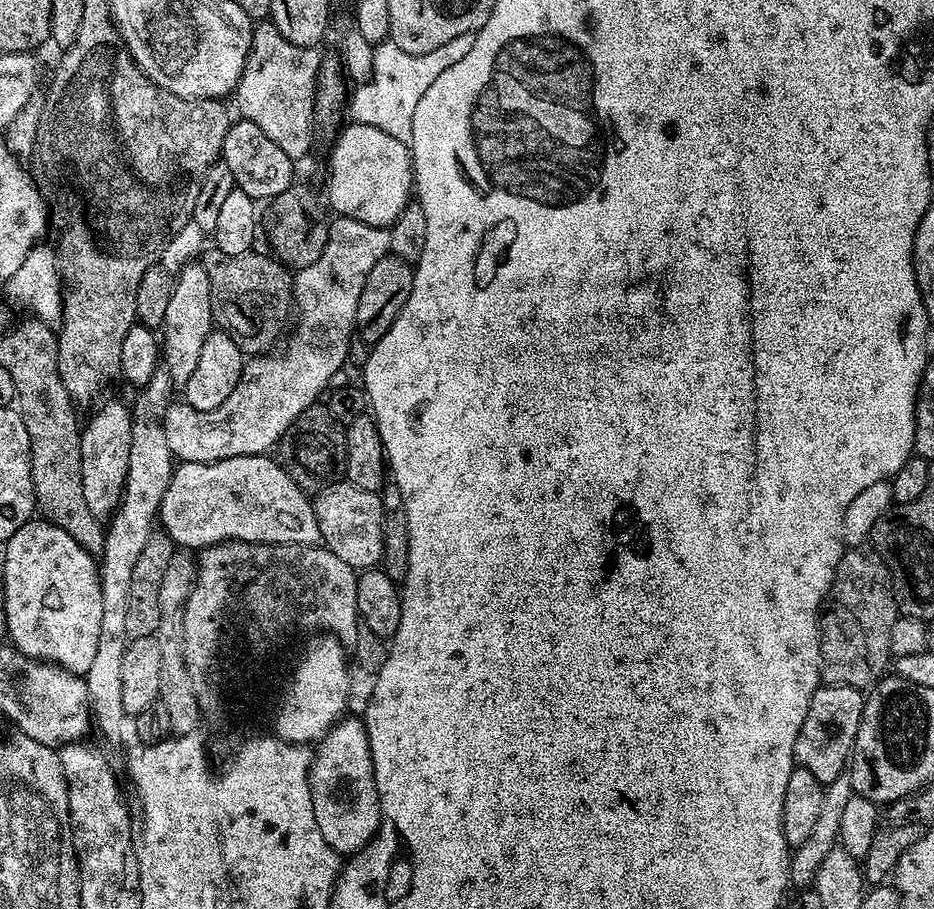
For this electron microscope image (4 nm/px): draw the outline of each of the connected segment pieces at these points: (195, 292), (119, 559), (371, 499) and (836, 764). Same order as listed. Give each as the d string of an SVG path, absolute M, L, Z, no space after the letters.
M193 262L175 273L175 284L162 325L162 368L177 389L184 389L186 382L198 367L202 345L214 330L212 303L210 302L210 278L203 263Z
M137 419L132 426L132 441L130 442L130 466L126 466L126 482L120 505L110 517L104 533L104 553L98 557L100 569L100 585L102 586L102 627L98 630L98 654L94 654L94 663L86 673L89 689L112 688L118 690L122 686L122 654L128 645L126 634L126 613L130 602L130 577L134 575L134 566L138 562L138 554L146 547L146 542L154 535L153 526L160 515L160 503L166 488L170 485L174 469L174 457L166 442L164 425L159 419Z
M337 482L315 493L314 505L323 547L329 548L346 566L357 570L377 567L384 558L384 502L377 493L347 482Z
M824 684L810 698L810 710L806 710L802 730L798 730L798 738L794 742L795 763L810 770L820 784L826 786L834 782L834 778L845 775L864 713L865 699L861 689L845 684Z

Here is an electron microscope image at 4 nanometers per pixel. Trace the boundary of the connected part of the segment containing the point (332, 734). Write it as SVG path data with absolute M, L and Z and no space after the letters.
M360 718L348 719L341 719L339 725L331 728L315 745L314 759L312 765L308 767L308 785L314 814L318 818L318 830L322 830L322 838L326 838L332 849L344 858L356 855L366 842L373 839L374 834L379 833L382 819L378 786L372 779L372 755L370 746L366 743L364 721Z

